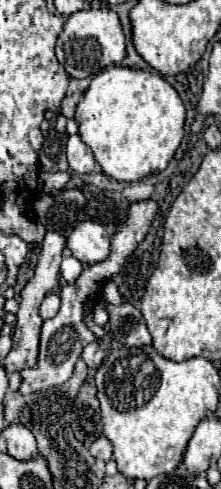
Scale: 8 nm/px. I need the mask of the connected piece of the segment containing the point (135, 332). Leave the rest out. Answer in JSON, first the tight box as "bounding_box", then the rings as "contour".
{"bounding_box":[106,305,152,347],"contour":[[[106,305],[106,309],[110,315],[110,333],[116,341],[128,347],[142,347],[152,343],[152,335],[144,323],[144,317],[134,305]]]}

